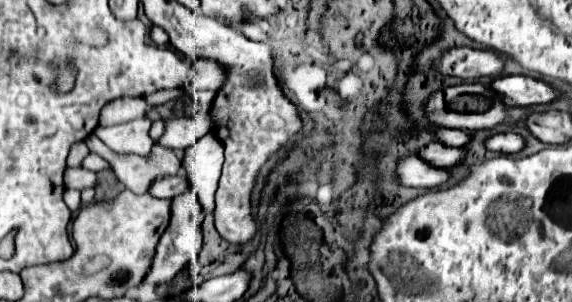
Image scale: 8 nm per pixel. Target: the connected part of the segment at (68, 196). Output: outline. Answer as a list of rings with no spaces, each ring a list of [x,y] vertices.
[[[67,188],[67,192],[65,192],[65,204],[73,210],[73,212],[77,212],[79,208],[81,208],[81,192],[79,190],[69,190]]]

